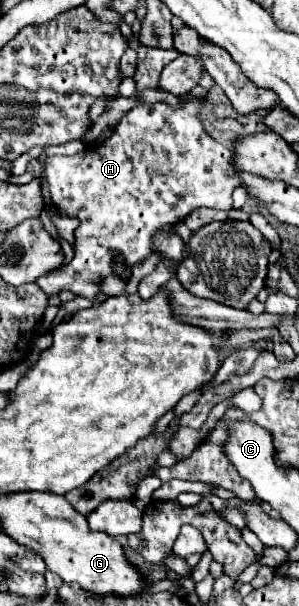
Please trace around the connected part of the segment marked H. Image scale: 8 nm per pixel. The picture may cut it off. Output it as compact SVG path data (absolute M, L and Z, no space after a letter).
M205 98L179 100L179 108L139 102L119 120L109 138L73 156L47 156L45 178L55 210L79 220L73 260L37 278L37 286L47 296L71 290L95 300L103 278L113 274L113 258L123 256L131 270L153 254L157 230L183 222L199 206L233 208L231 192L239 186L233 152L205 134L201 120Z

